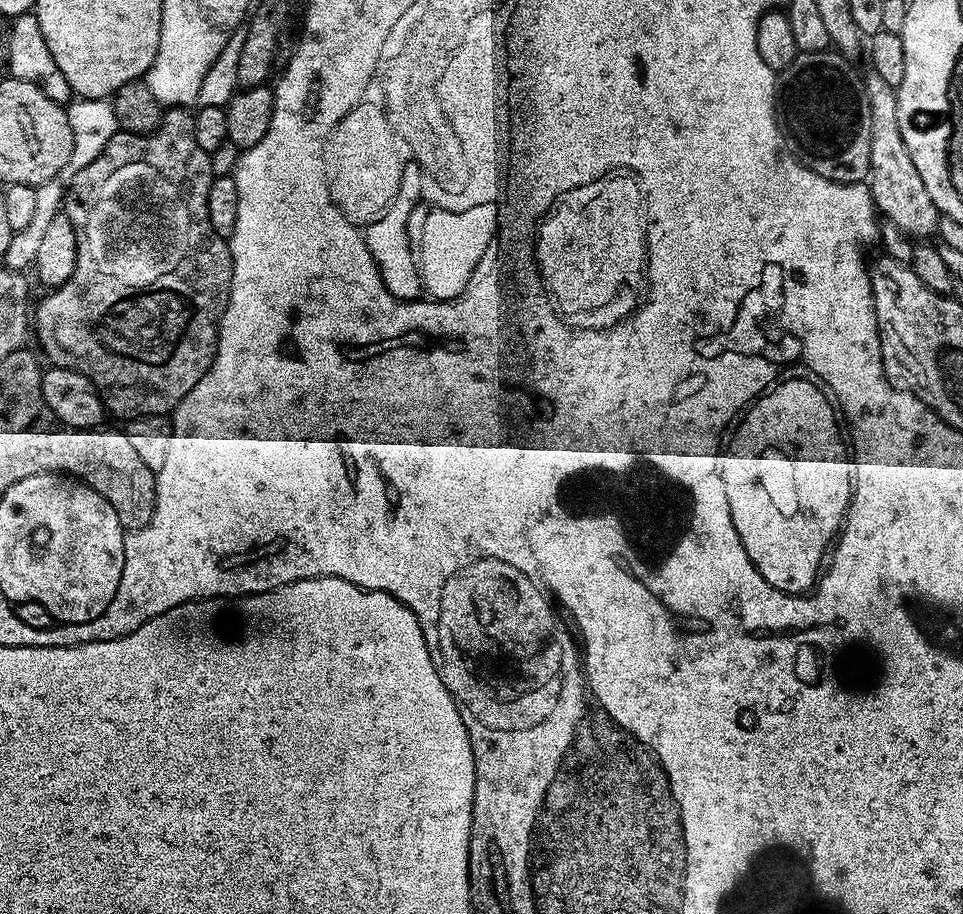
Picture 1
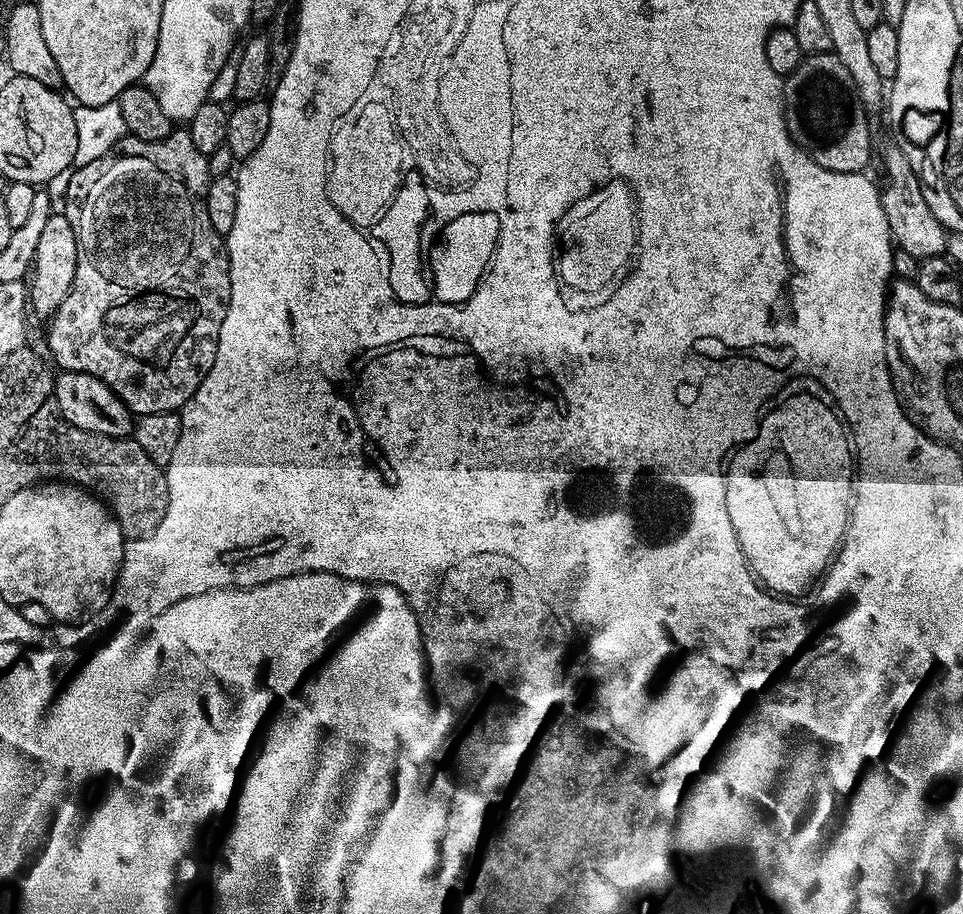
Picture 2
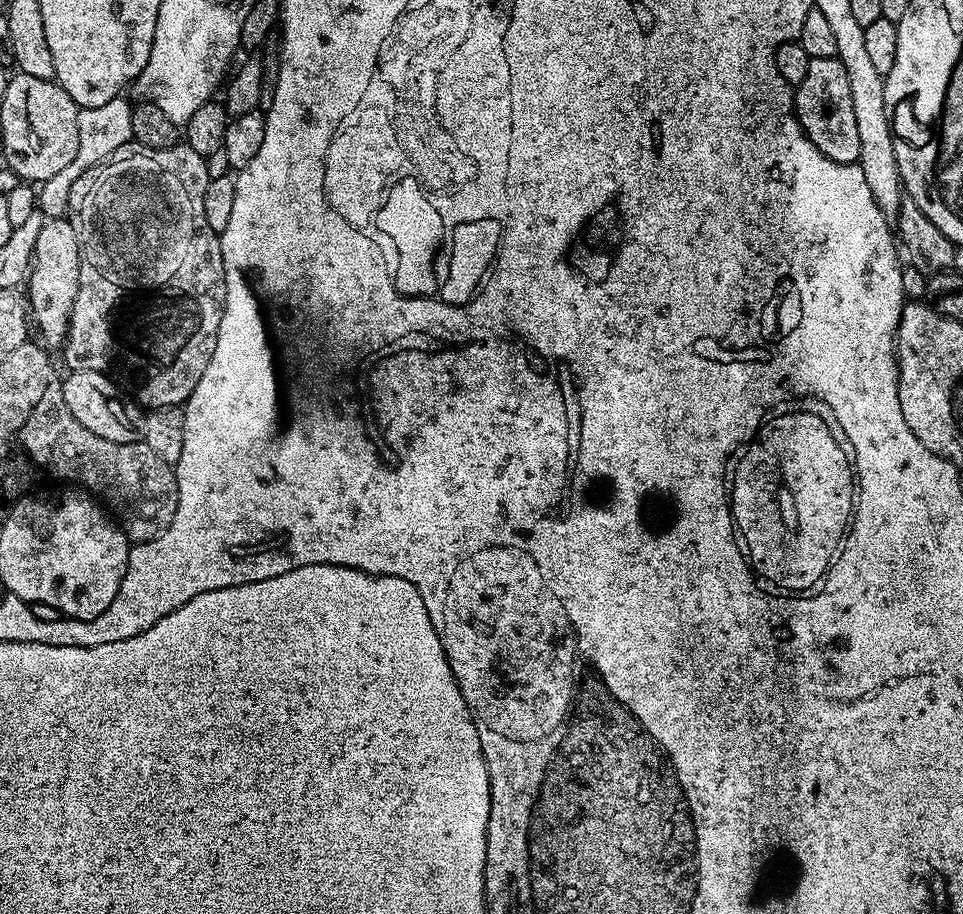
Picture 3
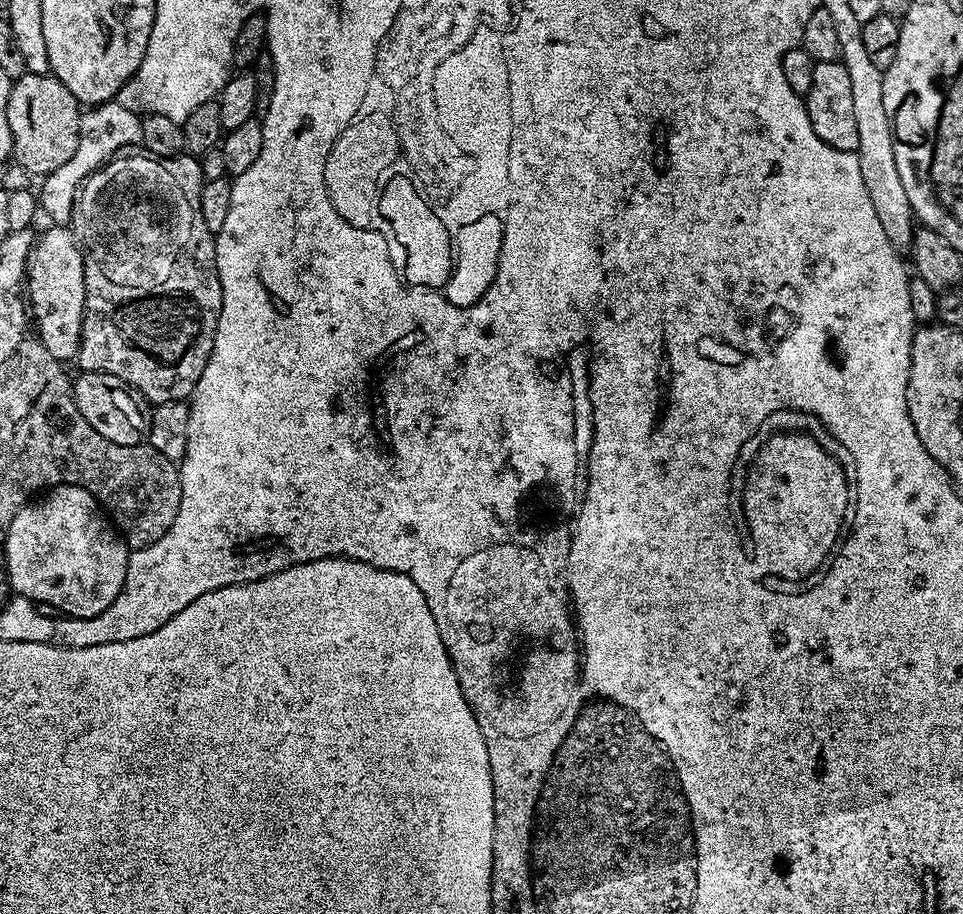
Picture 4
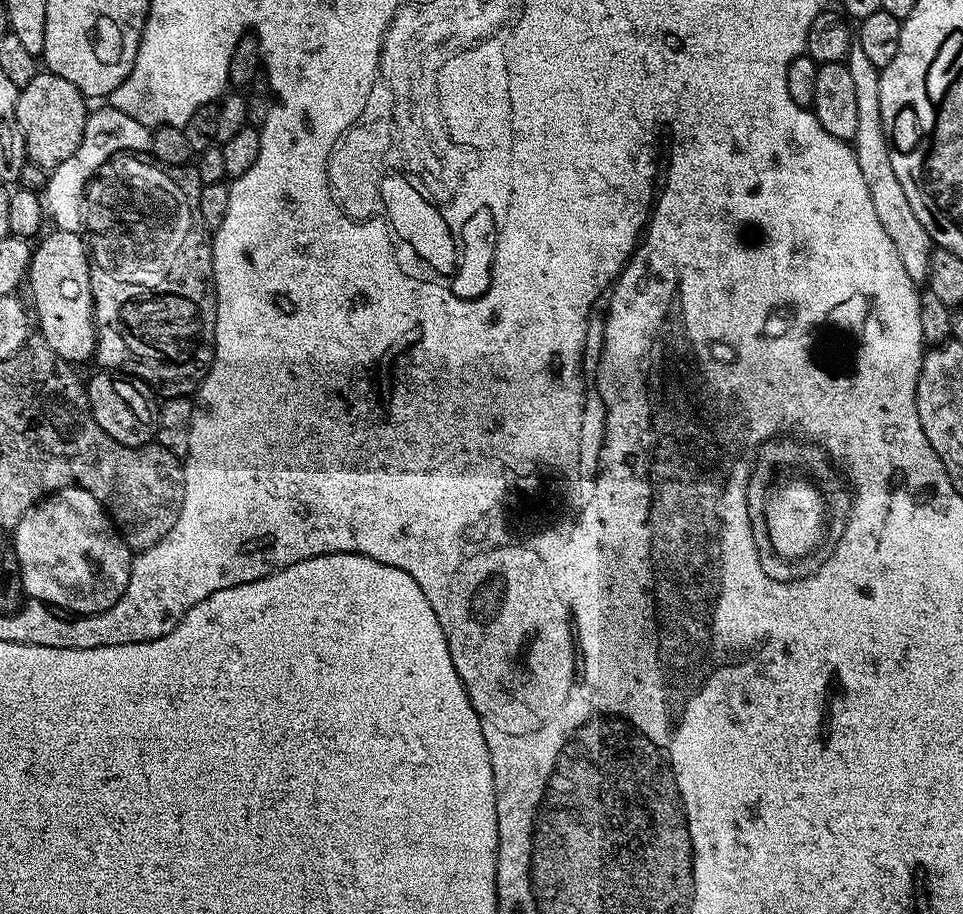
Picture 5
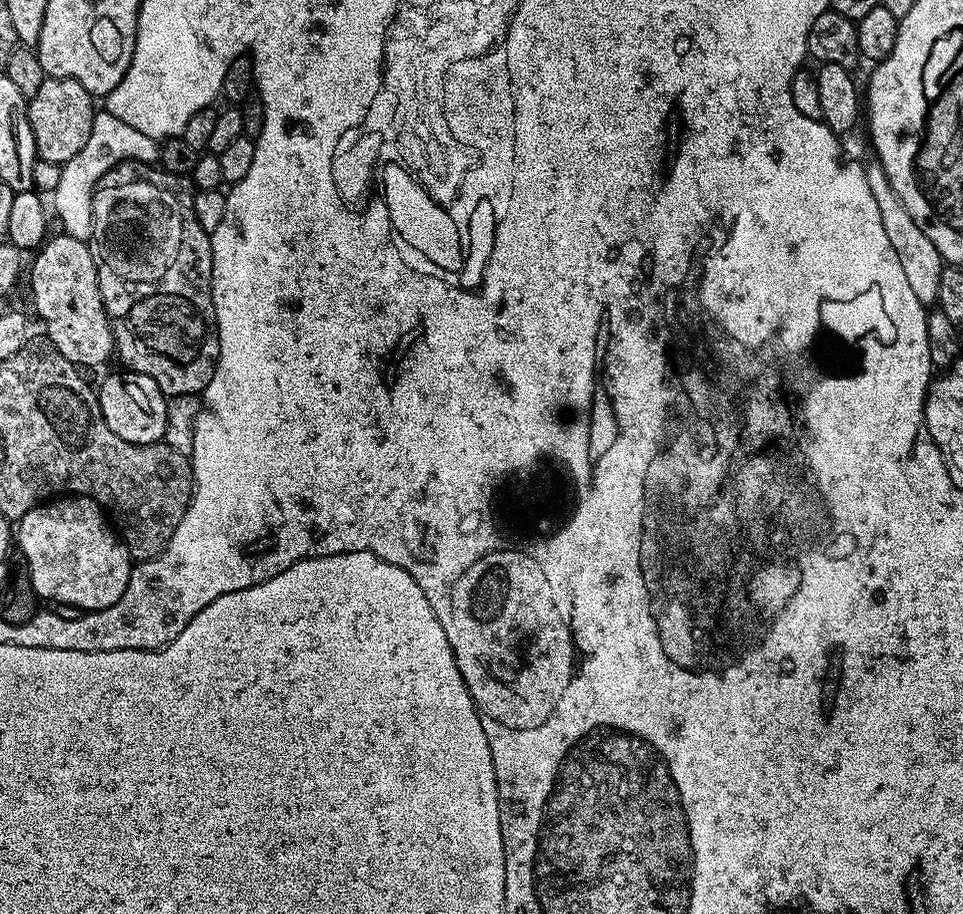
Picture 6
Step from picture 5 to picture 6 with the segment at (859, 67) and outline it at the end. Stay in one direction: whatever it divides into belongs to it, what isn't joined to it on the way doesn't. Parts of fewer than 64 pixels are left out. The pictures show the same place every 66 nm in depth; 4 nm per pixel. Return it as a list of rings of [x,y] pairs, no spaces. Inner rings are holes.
[[[879,162],[864,164],[866,183],[870,186],[870,194],[874,194],[874,202],[878,202],[878,214],[882,217],[882,227],[886,229],[886,238],[890,246],[894,246],[894,254],[898,254],[898,262],[918,302],[925,306],[936,304],[939,296],[938,282],[942,282],[942,270],[946,266],[942,257],[938,254],[938,246],[926,238],[924,228],[910,218],[910,210],[902,206],[902,198],[894,194],[894,186],[890,186],[890,178],[886,178],[886,170]]]

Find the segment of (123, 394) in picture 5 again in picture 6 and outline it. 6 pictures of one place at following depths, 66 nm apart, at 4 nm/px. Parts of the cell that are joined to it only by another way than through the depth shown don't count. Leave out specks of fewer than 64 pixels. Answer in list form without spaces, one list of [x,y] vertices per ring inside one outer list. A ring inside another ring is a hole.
[[[127,370],[112,372],[101,384],[98,384],[102,418],[118,438],[135,444],[159,444],[166,434],[166,406],[168,397],[146,374]]]

